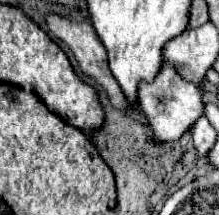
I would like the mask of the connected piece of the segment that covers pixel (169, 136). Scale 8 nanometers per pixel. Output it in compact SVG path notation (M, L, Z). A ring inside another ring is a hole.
M163 65L153 83L143 83L139 87L139 109L147 117L153 137L161 143L173 143L203 115L201 87L183 81L171 65Z

